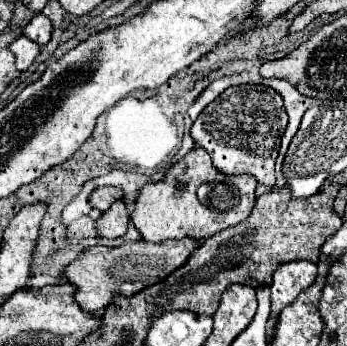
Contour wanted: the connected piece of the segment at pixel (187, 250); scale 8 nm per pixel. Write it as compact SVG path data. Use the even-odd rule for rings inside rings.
M188 237L178 241L162 241L162 245L150 245L148 241L126 241L120 247L96 245L82 249L78 257L64 267L64 277L74 285L74 301L78 301L78 307L94 315L110 303L114 293L134 295L140 289L166 279L174 269L186 263L196 247L198 241Z

